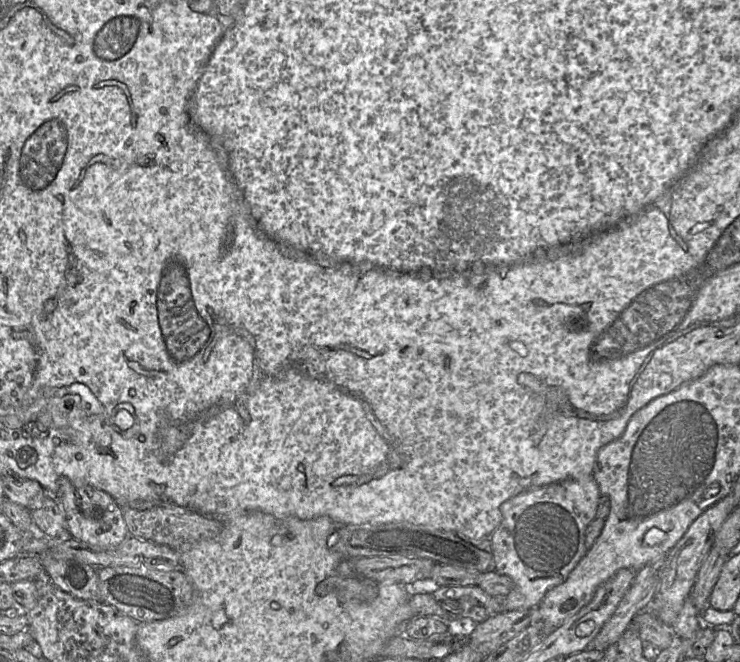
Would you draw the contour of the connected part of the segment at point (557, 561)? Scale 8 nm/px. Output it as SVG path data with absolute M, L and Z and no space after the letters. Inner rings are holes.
M591 474L529 489L502 504L503 519L490 540L493 554L492 570L509 576L514 583L506 595L505 611L536 607L550 589L568 578L588 551L585 546L586 529L596 518L601 497L599 487Z

